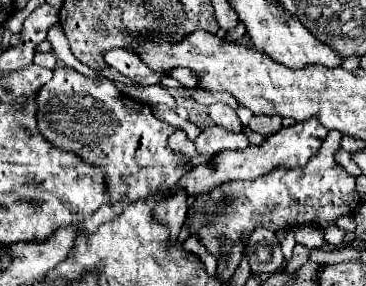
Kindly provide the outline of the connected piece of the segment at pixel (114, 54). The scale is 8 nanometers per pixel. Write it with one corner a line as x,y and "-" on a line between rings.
109,49
103,55
103,59
109,67
115,67
121,75
137,81
143,87
161,83
161,73
155,73
149,67
145,67
145,63
137,59
137,53
131,49

